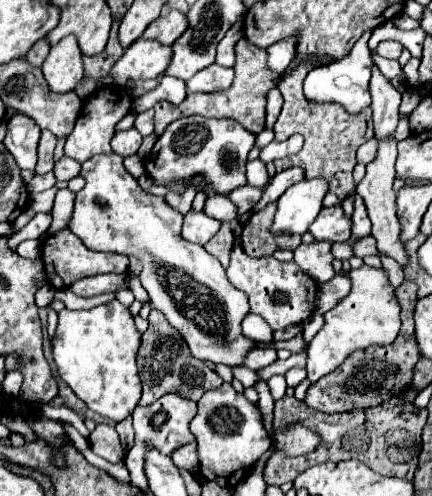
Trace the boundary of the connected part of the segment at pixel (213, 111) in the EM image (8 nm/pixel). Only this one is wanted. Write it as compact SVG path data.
M241 39L235 45L235 79L229 89L217 93L189 93L183 103L173 105L169 101L159 101L155 105L155 133L161 135L165 127L187 115L203 115L203 117L231 117L245 125L251 133L261 133L265 127L265 95L269 89L277 85L277 73L265 67L265 49L259 49L249 39Z

